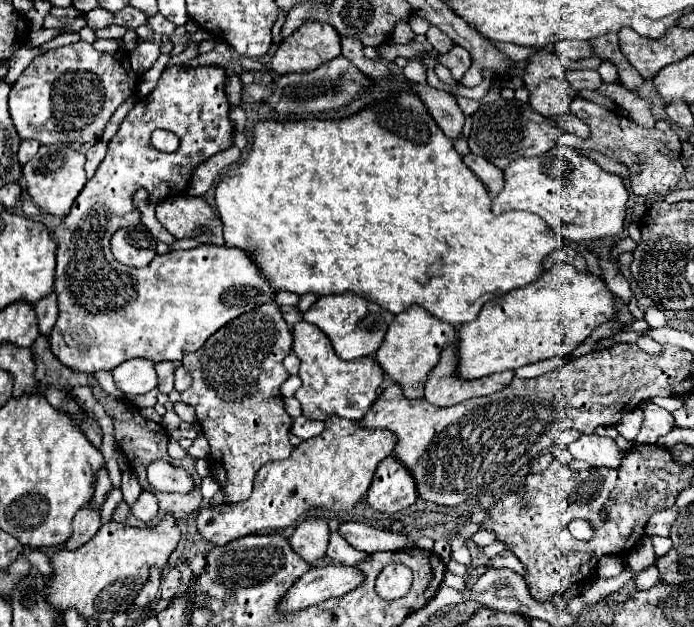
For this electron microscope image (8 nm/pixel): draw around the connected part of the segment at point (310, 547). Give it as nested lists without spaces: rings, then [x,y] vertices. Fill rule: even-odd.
[[[311,516],[295,528],[295,532],[291,534],[289,540],[291,540],[293,550],[303,560],[307,560],[309,564],[315,564],[327,552],[327,538],[329,538],[327,520]]]

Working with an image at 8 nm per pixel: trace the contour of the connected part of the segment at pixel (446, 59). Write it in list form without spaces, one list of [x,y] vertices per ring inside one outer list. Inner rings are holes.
[[[455,46],[449,54],[441,54],[437,62],[439,62],[439,64],[445,64],[445,66],[451,70],[453,80],[461,80],[463,74],[465,74],[465,72],[469,70],[469,66],[471,66],[471,54],[467,54],[465,48]]]

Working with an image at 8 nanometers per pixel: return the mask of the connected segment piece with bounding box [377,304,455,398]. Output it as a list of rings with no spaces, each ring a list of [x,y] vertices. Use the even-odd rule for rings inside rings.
[[[419,304],[409,306],[403,314],[397,314],[391,322],[383,346],[377,350],[377,362],[381,368],[399,384],[407,398],[421,398],[423,396],[423,382],[427,380],[429,370],[435,368],[439,362],[439,354],[443,346],[451,344],[455,338],[455,328],[447,322],[439,322],[433,314],[427,314]]]

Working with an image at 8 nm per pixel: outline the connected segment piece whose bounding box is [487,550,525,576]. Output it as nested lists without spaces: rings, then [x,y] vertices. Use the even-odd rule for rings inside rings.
[[[505,550],[503,554],[499,554],[499,556],[495,556],[493,560],[489,560],[487,562],[487,568],[511,568],[511,570],[515,570],[517,574],[525,574],[525,566],[519,562],[519,558],[513,554],[513,552],[509,552],[509,550]]]

